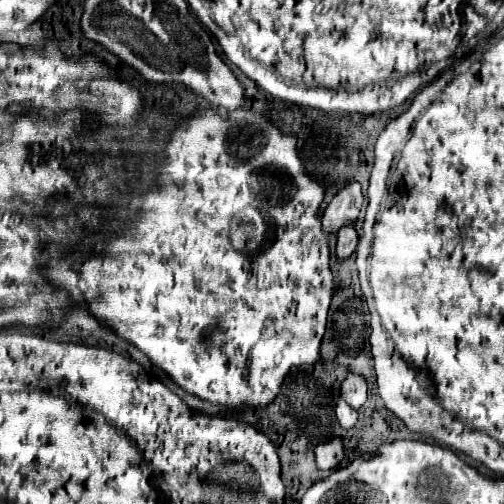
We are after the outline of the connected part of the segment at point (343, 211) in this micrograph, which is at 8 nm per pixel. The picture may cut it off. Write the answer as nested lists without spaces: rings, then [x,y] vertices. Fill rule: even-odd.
[[[351,182],[345,188],[341,188],[323,212],[323,218],[321,218],[323,230],[329,234],[335,234],[339,228],[347,224],[355,224],[361,212],[361,204],[363,204],[363,194],[357,182]]]

